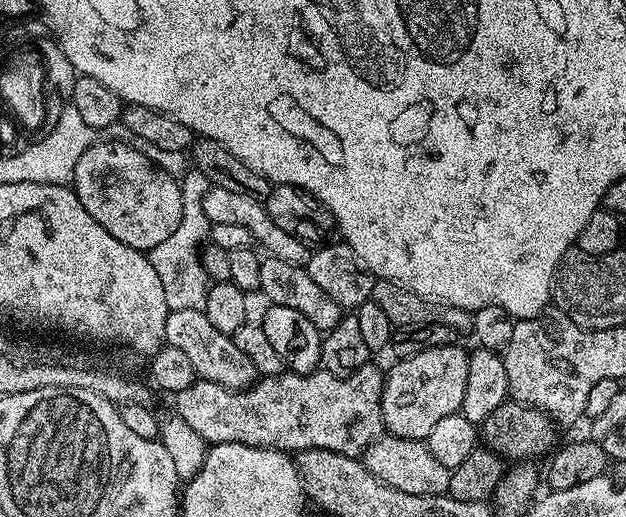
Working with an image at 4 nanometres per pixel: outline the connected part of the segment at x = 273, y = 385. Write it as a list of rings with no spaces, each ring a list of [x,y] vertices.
[[[371,362],[360,366],[351,376],[334,376],[325,370],[301,373],[283,371],[280,376],[261,377],[253,386],[244,389],[225,388],[216,382],[198,378],[188,390],[173,393],[173,411],[200,438],[204,438],[207,445],[243,444],[257,448],[277,448],[280,452],[297,454],[304,450],[323,448],[332,450],[336,454],[361,457],[366,447],[383,435],[382,422],[382,381],[383,369],[378,369],[377,363]]]

